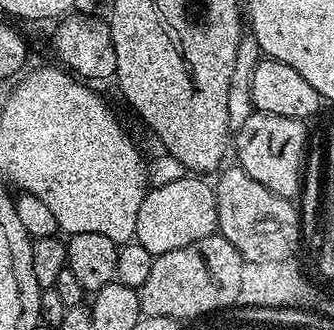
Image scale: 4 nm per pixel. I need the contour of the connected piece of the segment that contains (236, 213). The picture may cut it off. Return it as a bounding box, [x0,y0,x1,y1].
[214,169,302,264]

